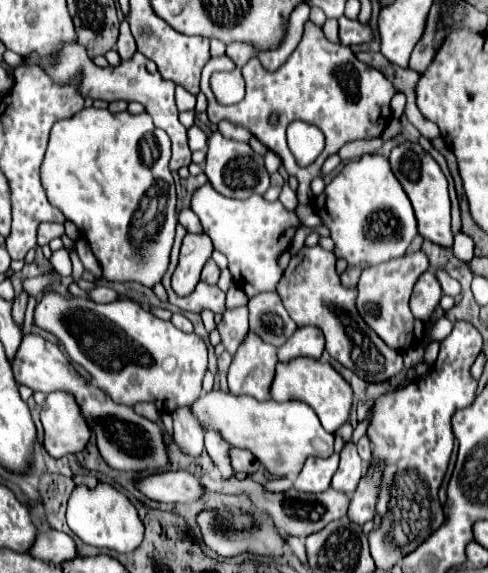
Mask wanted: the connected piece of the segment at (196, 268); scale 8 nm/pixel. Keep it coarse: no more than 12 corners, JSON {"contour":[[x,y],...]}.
{"contour":[[187,234],[171,286],[187,296],[213,252],[207,234]]}

